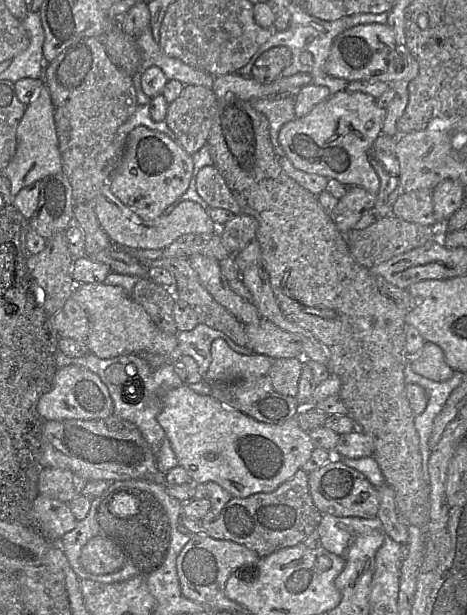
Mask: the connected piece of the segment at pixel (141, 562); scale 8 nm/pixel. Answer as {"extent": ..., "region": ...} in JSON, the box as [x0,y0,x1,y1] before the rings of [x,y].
{"extent":[96,490,171,575],"region":[[[106,490],[102,494],[103,500],[97,509],[96,518],[101,533],[115,540],[126,553],[128,561],[141,573],[149,575],[166,559],[171,540],[171,525],[165,508],[153,494],[141,490],[134,491],[134,494],[140,502],[139,511],[132,516],[118,518],[109,511],[109,502],[113,495]]]}

